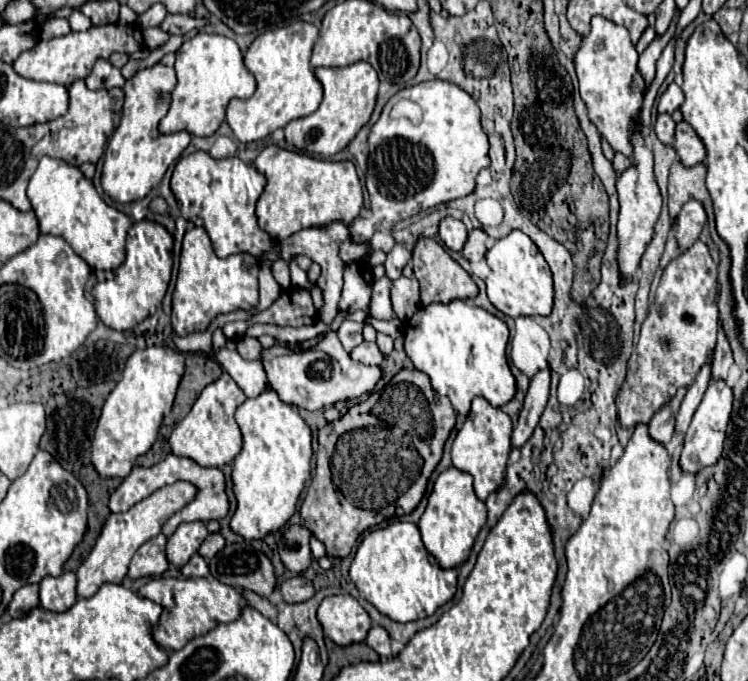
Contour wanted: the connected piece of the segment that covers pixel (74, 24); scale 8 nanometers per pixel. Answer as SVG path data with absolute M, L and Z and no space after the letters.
M72 11L72 15L68 17L68 23L70 23L70 27L72 27L74 31L86 31L86 29L92 27L90 19L88 19L86 15L82 15L80 11Z

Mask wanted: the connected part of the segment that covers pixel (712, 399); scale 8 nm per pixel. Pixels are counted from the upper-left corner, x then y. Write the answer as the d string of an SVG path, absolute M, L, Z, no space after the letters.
M724 381L710 383L700 407L694 413L694 419L690 423L690 429L684 439L684 449L680 455L680 469L682 473L696 475L702 467L712 467L718 463L724 451L724 439L726 439L726 425L732 411L732 389Z

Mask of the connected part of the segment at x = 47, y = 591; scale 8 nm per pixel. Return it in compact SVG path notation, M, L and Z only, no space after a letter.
M66 571L58 577L46 577L40 583L40 605L48 611L66 611L76 601L76 575Z

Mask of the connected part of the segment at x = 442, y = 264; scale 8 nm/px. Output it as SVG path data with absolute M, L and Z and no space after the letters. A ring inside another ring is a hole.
M418 239L414 245L414 277L420 283L422 305L448 303L452 299L472 299L478 293L472 277L446 253L446 249L434 239Z

